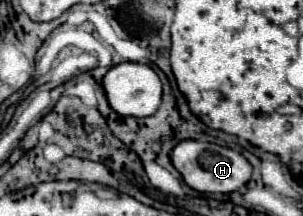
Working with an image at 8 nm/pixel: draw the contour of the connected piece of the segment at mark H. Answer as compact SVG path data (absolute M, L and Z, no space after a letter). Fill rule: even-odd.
M181 141L171 151L171 163L181 173L183 181L201 193L233 193L239 187L243 187L251 177L251 165L249 161L227 147L215 145L215 143L203 143L203 141Z

